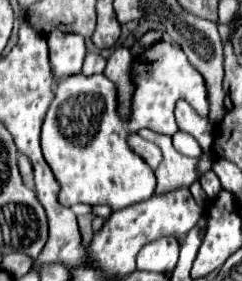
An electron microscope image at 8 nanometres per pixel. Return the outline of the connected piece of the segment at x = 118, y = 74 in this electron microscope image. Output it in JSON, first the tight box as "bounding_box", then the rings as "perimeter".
{"bounding_box":[105,47,133,105],"perimeter":[[[117,47],[111,57],[107,59],[107,67],[105,67],[105,76],[113,79],[113,83],[117,83],[119,87],[119,97],[121,97],[121,105],[129,103],[131,97],[131,75],[129,75],[129,65],[131,65],[133,57],[131,51],[127,47]]]}

